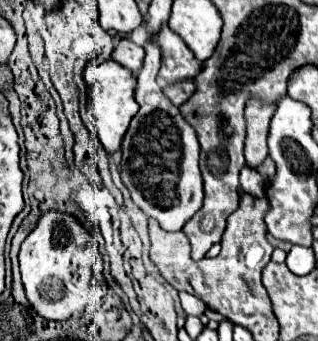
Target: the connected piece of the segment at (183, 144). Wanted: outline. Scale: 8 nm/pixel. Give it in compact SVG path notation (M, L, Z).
M157 37L145 42L145 62L141 72L137 74L137 86L135 86L135 102L139 104L139 112L131 120L131 126L123 138L121 144L121 180L129 188L133 202L151 218L159 222L159 226L167 232L179 232L183 226L193 218L193 214L203 206L203 180L199 170L199 142L195 136L195 130L185 122L179 108L169 102L169 98L163 94L157 72L161 66L161 50Z

